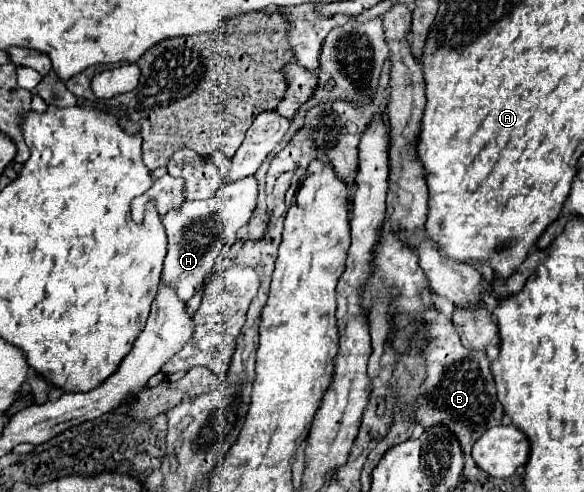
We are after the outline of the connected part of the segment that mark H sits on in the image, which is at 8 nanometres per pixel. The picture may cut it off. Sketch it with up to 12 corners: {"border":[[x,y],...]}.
{"border":[[251,174],[163,218],[163,280],[181,300],[257,206]]}

